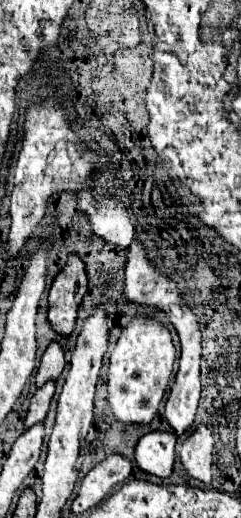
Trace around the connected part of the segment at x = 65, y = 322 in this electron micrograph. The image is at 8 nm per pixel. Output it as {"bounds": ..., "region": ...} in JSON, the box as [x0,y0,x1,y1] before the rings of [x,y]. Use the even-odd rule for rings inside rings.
{"bounds":[48,256,88,336],"region":[[[70,256],[64,270],[56,276],[48,296],[48,322],[60,336],[70,336],[76,326],[78,306],[88,292],[88,278],[78,256]]]}

